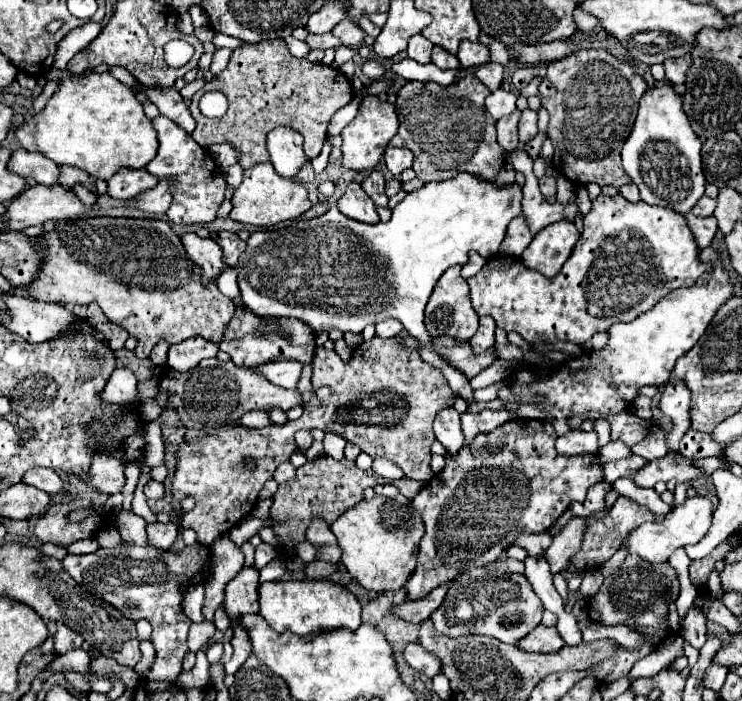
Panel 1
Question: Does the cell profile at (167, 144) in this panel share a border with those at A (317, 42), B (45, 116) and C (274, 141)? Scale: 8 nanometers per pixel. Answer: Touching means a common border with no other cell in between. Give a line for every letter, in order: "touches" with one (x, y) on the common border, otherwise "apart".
A: apart
B: touches (158, 144)
C: apart

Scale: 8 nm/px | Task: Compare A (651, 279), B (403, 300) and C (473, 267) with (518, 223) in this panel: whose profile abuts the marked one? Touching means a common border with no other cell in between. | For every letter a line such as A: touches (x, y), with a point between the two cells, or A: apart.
A: touches (509, 256)
B: touches (505, 231)
C: apart

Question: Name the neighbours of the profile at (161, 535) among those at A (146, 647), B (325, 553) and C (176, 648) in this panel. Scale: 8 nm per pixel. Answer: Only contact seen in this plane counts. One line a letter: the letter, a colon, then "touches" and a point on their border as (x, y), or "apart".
A: apart
B: apart
C: touches (157, 548)

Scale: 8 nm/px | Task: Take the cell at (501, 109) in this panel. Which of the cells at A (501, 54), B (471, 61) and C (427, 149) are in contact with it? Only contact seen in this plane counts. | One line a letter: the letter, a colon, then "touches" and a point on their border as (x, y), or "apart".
A: apart
B: apart
C: touches (487, 109)

